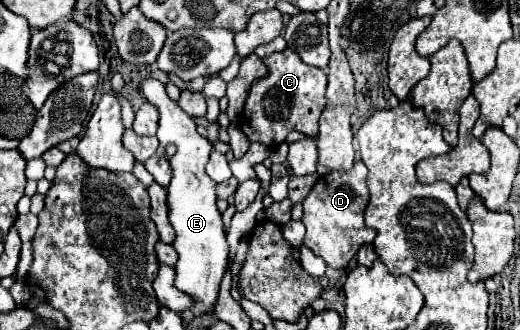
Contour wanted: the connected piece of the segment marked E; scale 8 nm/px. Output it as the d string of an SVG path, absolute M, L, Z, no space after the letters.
M148 77L140 91L144 99L154 105L160 113L158 121L158 141L160 145L174 145L176 153L170 157L172 167L172 183L168 187L168 219L176 231L174 249L178 253L176 263L176 287L188 293L194 301L202 299L206 309L212 311L212 305L218 297L220 279L228 267L228 243L226 231L222 225L222 215L216 207L216 183L206 175L204 167L212 153L212 143L196 131L196 123L184 109L180 109L178 101L170 99L164 83Z

